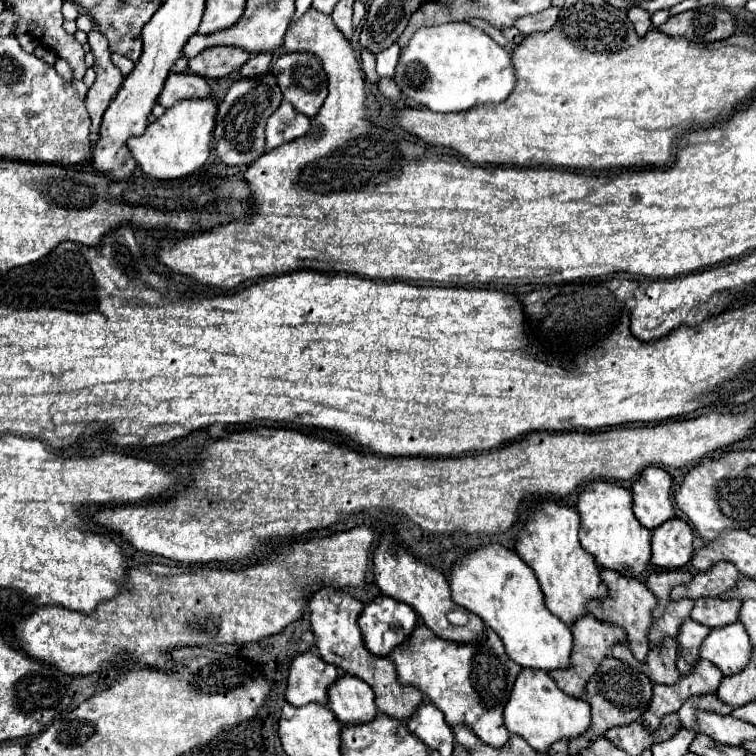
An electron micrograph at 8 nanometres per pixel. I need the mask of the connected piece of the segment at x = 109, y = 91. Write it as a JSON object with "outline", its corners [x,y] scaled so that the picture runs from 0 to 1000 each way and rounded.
{"outline":[[[120,41],[118,44],[118,60],[120,60],[120,67],[123,67],[123,75],[126,75],[128,104],[118,115],[112,139],[115,139],[115,147],[118,147],[120,160],[123,160],[120,163],[120,173],[131,176],[131,165],[134,165],[136,149],[144,142],[147,131],[152,128],[152,123],[157,120],[157,115],[163,110],[163,99],[147,83],[147,70],[142,65],[142,52],[131,41]]]}

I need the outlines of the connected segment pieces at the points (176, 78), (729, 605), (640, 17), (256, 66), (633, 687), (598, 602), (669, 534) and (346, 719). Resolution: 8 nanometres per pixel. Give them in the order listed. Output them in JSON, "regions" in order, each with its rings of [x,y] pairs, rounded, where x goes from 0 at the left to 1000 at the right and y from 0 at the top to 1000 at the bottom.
{"regions":[[[[226,97],[218,107],[218,115],[213,126],[208,128],[208,136],[224,144],[231,134],[239,134],[245,128],[274,128],[279,123],[276,110],[266,99],[253,97]]],[[[927,790],[919,795],[919,803],[914,808],[914,819],[925,821],[935,829],[956,829],[978,819],[980,795],[978,792],[938,792]]],[[[845,9],[832,12],[832,25],[837,28],[843,46],[848,46],[848,49],[851,49],[851,46],[858,41],[858,36],[861,36],[861,20],[858,20],[856,15],[845,12]]],[[[361,67],[332,73],[332,78],[319,89],[319,102],[340,102],[340,99],[353,97],[358,78],[361,78]]],[[[800,869],[787,890],[779,896],[776,901],[776,909],[774,909],[774,925],[776,930],[782,933],[782,959],[779,964],[763,975],[763,978],[755,978],[753,980],[753,996],[766,996],[771,991],[776,991],[790,975],[800,972],[803,964],[808,962],[816,962],[816,959],[829,959],[829,956],[837,956],[848,948],[848,943],[853,943],[853,938],[858,935],[861,930],[861,919],[864,919],[864,903],[858,901],[858,896],[843,885],[835,885],[832,880],[816,874],[813,869]]],[[[792,753],[798,771],[803,774],[803,790],[800,792],[782,792],[776,795],[776,806],[782,813],[787,813],[795,821],[803,824],[813,824],[819,829],[824,829],[824,835],[829,837],[829,851],[837,861],[837,866],[845,874],[853,874],[856,861],[858,861],[858,848],[856,848],[856,832],[861,827],[861,806],[866,803],[866,790],[864,784],[856,779],[853,771],[848,771],[840,763],[824,763],[816,755],[808,753]]],[[[890,684],[880,689],[869,700],[864,700],[861,710],[861,745],[877,753],[896,753],[911,745],[917,734],[917,702],[914,697]]],[[[462,890],[448,893],[446,901],[438,903],[433,933],[456,959],[488,956],[488,951],[499,948],[493,911],[480,898]]]]}

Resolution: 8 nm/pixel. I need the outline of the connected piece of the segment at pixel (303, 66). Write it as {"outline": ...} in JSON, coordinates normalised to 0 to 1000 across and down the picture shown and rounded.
{"outline":[[[377,70],[361,83],[361,99],[380,134],[414,155],[433,128],[433,99],[414,70]]]}

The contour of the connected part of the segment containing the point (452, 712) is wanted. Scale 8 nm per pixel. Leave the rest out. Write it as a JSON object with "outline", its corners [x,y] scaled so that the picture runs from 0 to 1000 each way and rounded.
{"outline":[[[554,824],[541,845],[522,856],[515,869],[525,882],[528,901],[565,917],[567,927],[586,940],[594,962],[618,956],[639,983],[649,988],[671,983],[673,967],[665,959],[665,935],[692,882],[673,872],[665,848],[652,832],[644,832],[642,843],[628,851],[602,851],[578,843],[565,827]]]}

